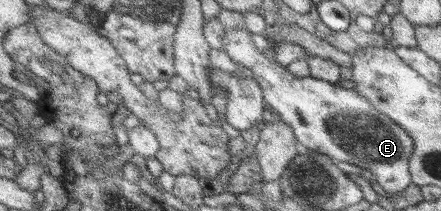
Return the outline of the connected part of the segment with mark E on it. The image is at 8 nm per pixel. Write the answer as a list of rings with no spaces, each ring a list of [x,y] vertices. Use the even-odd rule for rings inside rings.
[[[247,29],[224,32],[223,49],[231,59],[249,69],[264,92],[267,107],[279,113],[293,127],[302,149],[325,153],[333,160],[369,170],[387,194],[397,194],[412,186],[410,160],[414,140],[401,125],[373,108],[356,89],[343,88],[317,77],[298,77],[268,55],[267,48],[255,47]]]

